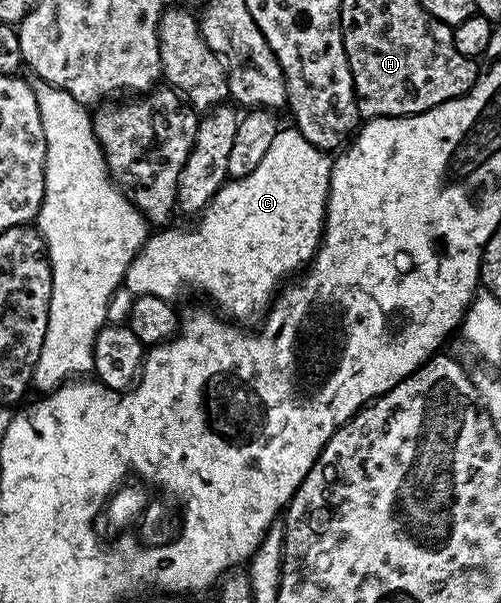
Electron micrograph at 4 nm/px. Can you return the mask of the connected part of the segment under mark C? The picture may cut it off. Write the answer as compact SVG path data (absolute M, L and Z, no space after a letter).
M280 128L270 143L270 148L266 151L266 156L262 157L258 166L249 175L241 178L233 178L221 186L220 191L208 201L202 213L195 219L196 227L193 230L168 230L160 228L155 232L149 233L142 248L130 260L130 268L126 268L124 286L130 288L130 292L136 296L158 296L162 300L172 302L176 300L183 290L201 290L214 305L221 315L227 316L232 320L244 320L240 318L252 318L256 313L267 311L274 295L281 289L285 280L291 279L297 272L303 271L304 267L312 261L316 254L316 249L320 246L320 237L324 234L324 217L326 216L326 204L328 203L328 189L330 188L330 178L332 172L333 159L329 151L319 150L306 136L302 136L300 131L295 128Z

